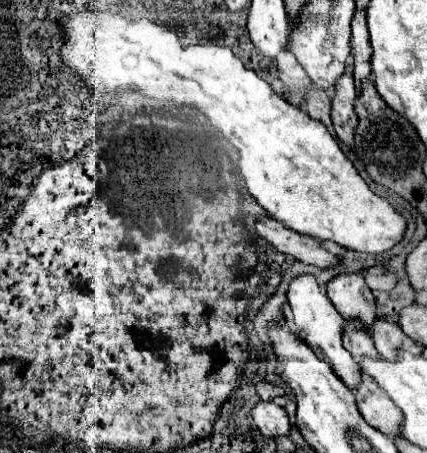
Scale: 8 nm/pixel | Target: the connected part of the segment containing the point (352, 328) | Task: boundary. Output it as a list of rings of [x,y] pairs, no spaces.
[[[347,322],[345,324],[343,344],[353,354],[353,358],[357,362],[361,362],[365,356],[373,358],[373,360],[379,358],[379,352],[377,352],[377,348],[373,344],[373,338],[369,336],[369,332],[359,322]]]

